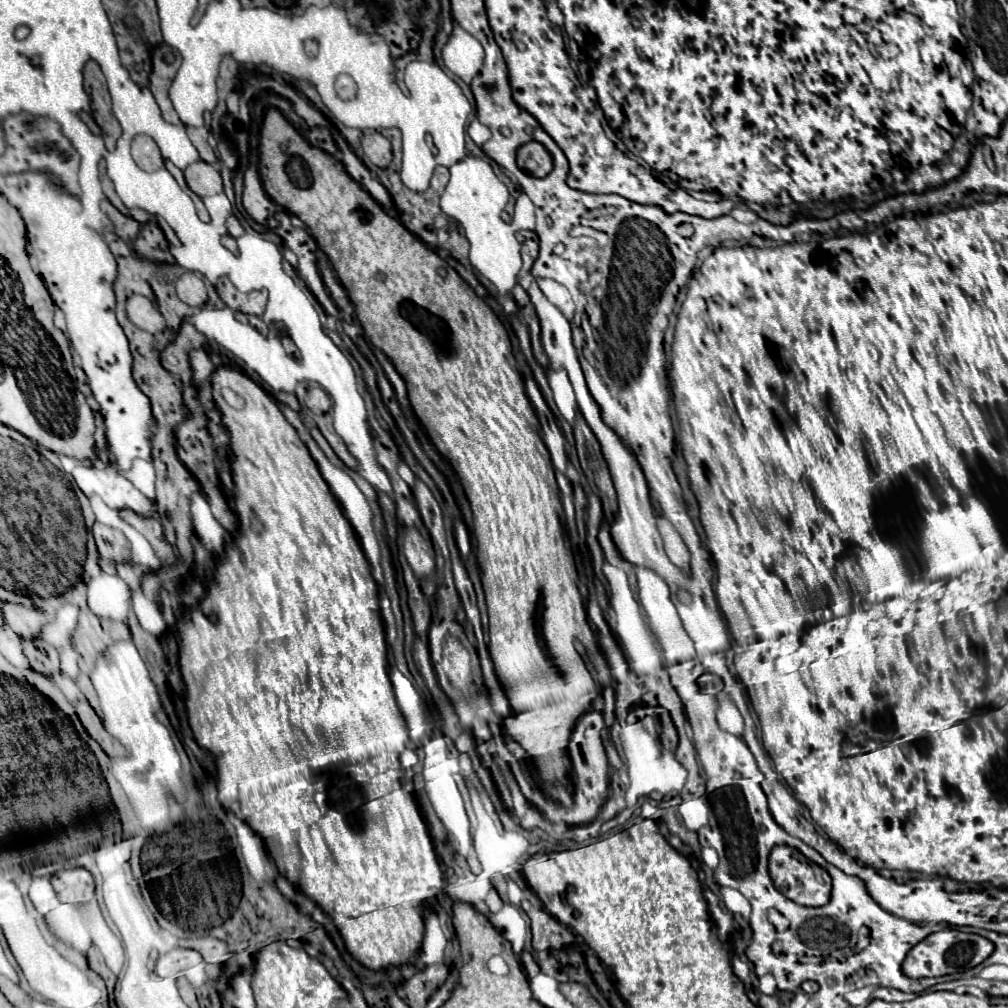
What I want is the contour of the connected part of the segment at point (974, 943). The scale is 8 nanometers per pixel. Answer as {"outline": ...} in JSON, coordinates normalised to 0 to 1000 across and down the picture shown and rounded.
{"outline":[[[946,922],[931,924],[921,928],[917,934],[913,934],[909,939],[905,939],[895,955],[895,963],[903,971],[915,971],[915,969],[935,969],[944,965],[956,965],[974,955],[980,945],[984,945],[984,936],[972,928],[966,926],[954,926]]]}

